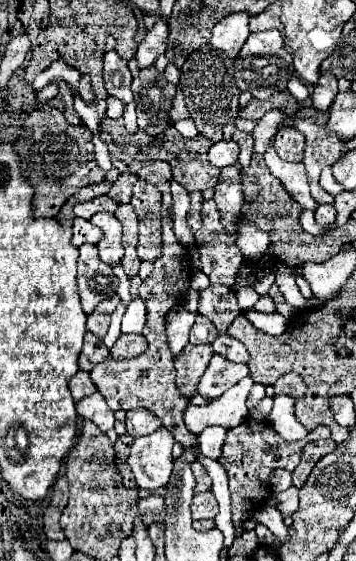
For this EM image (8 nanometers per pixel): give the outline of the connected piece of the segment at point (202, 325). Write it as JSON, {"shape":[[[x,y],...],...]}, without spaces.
{"shape":[[[199,314],[191,328],[191,344],[211,344],[217,334],[217,328],[205,316]]]}

